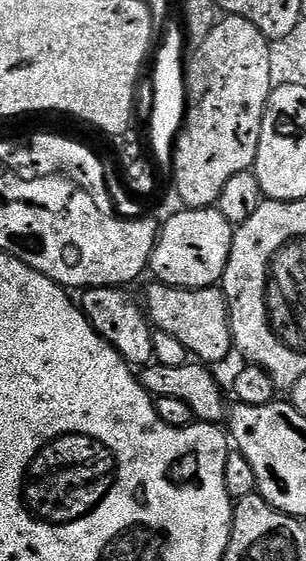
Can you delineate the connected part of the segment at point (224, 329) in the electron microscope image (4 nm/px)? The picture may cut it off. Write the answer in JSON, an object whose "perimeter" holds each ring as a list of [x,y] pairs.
{"perimeter":[[[150,281],[145,290],[143,306],[150,322],[160,333],[175,336],[189,349],[190,355],[202,364],[221,362],[229,353],[234,353],[235,339],[229,304],[220,289],[204,286],[201,290],[166,286],[164,282]]]}

